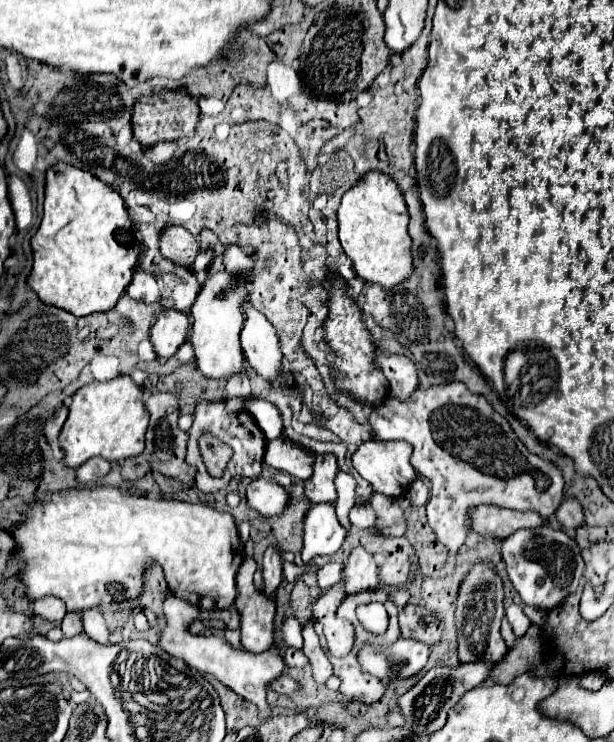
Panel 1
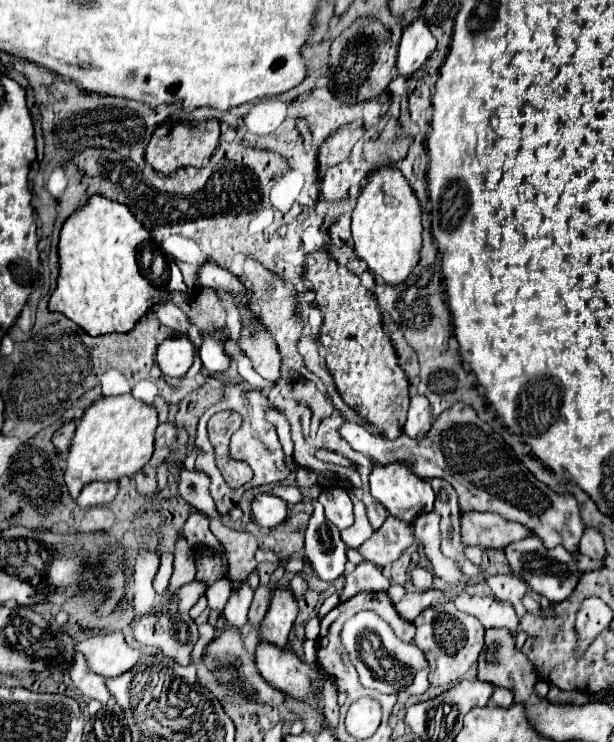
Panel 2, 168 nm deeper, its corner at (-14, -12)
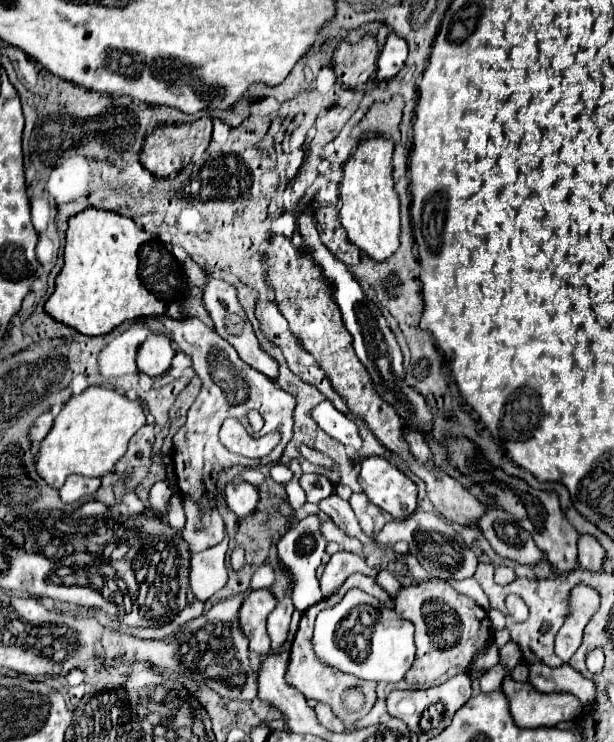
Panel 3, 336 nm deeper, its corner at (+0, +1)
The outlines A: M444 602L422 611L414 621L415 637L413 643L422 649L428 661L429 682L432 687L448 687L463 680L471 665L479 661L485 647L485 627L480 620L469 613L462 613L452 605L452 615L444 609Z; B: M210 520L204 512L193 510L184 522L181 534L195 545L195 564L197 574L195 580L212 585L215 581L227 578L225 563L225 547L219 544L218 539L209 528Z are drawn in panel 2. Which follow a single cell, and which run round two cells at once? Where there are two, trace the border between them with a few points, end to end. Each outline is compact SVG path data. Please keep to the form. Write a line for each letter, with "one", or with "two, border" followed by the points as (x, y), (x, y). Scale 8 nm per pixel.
A: one
B: two, border (219, 544), (215, 548), (199, 545), (195, 549)

